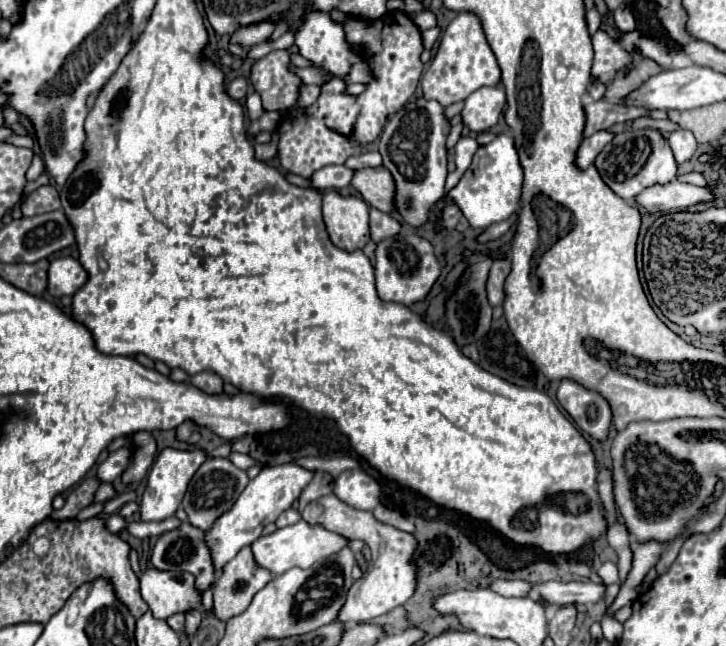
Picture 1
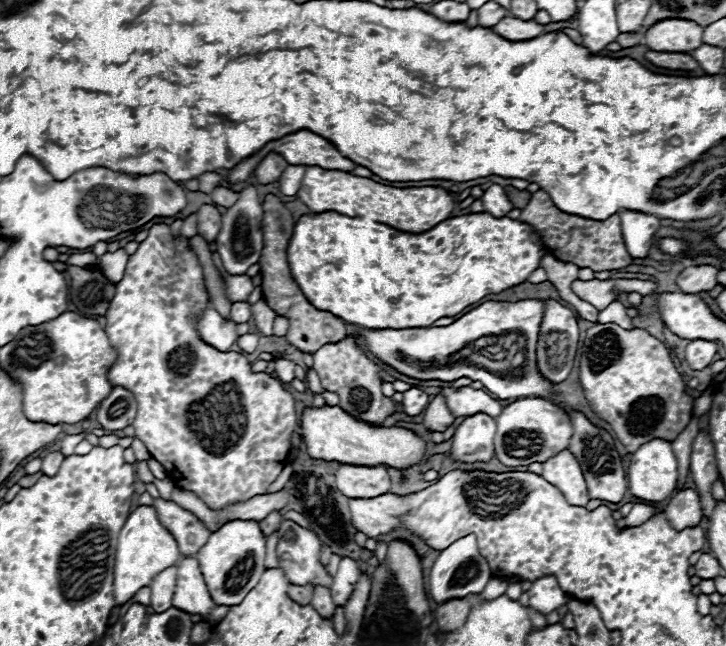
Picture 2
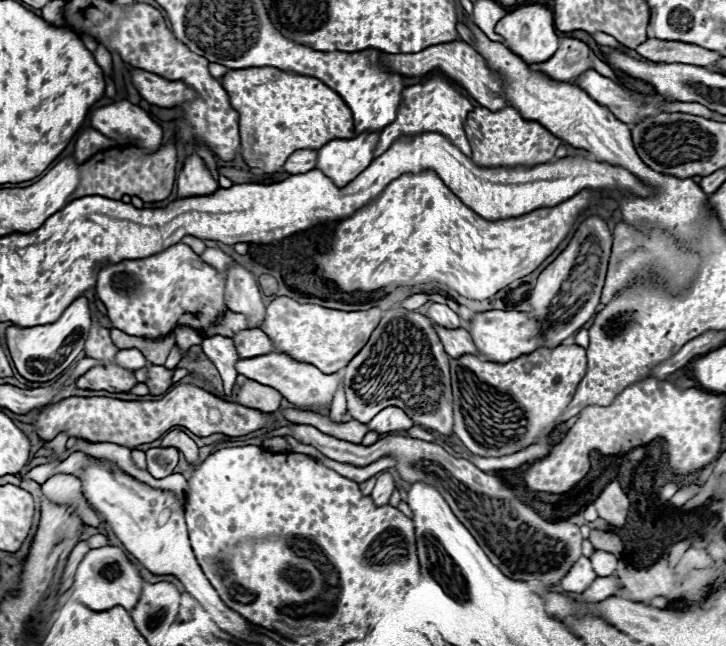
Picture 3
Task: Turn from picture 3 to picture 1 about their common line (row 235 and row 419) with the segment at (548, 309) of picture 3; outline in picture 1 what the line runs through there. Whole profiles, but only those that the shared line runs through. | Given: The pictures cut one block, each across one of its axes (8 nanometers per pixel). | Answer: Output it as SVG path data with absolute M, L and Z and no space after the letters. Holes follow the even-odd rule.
M562 380L558 388L558 402L574 418L582 432L594 436L596 440L604 440L608 436L612 412L608 400L598 392L578 386L574 380Z

